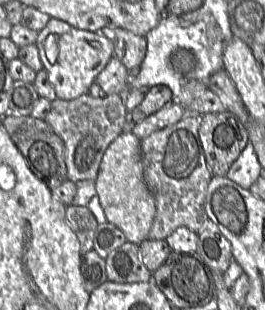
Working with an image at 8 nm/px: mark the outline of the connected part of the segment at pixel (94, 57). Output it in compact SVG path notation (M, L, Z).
M54 18L39 31L35 45L57 98L63 100L75 99L88 93L97 75L114 56L113 43L99 32L77 29Z

